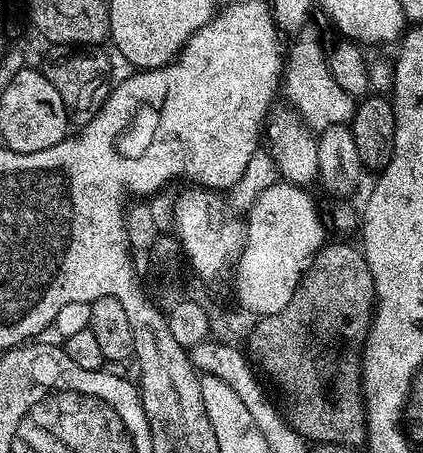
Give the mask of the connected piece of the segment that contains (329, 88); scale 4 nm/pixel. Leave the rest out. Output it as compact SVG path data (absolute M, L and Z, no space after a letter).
M305 31L297 35L292 48L287 49L284 75L282 77L282 96L292 103L299 119L309 129L323 130L332 124L348 124L354 111L353 97L338 86L332 77L329 57L324 56L324 44L314 33Z

